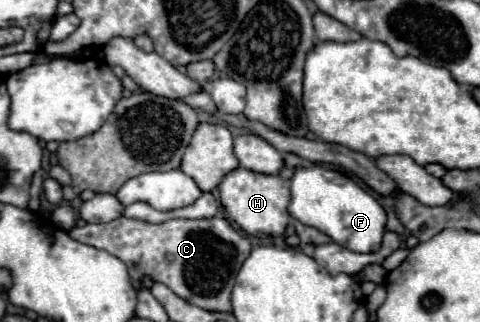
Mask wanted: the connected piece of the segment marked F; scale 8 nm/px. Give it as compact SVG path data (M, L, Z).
M324 166L298 168L290 180L292 200L288 212L298 222L318 228L336 244L354 252L374 252L386 232L386 212L374 196L360 188L352 178Z

